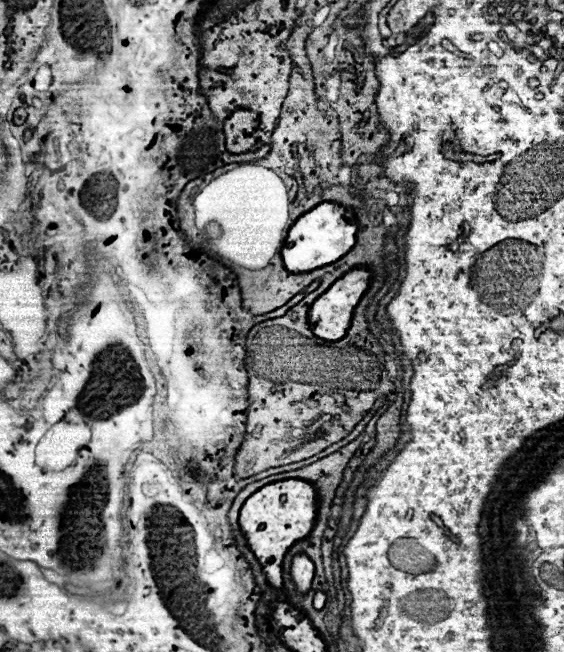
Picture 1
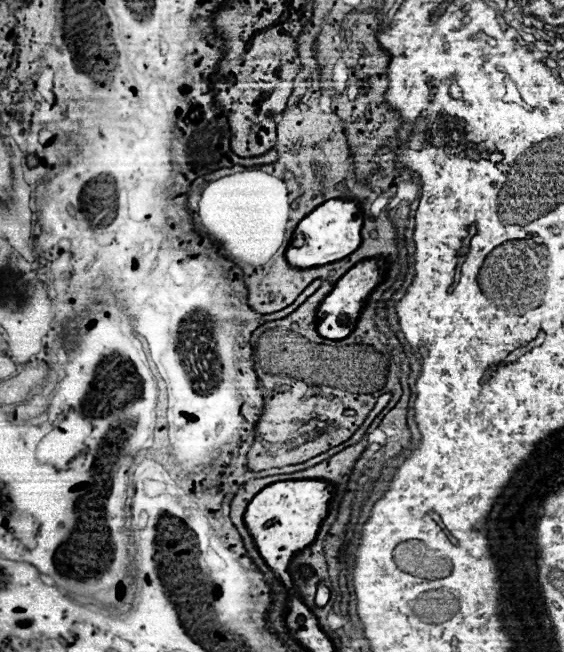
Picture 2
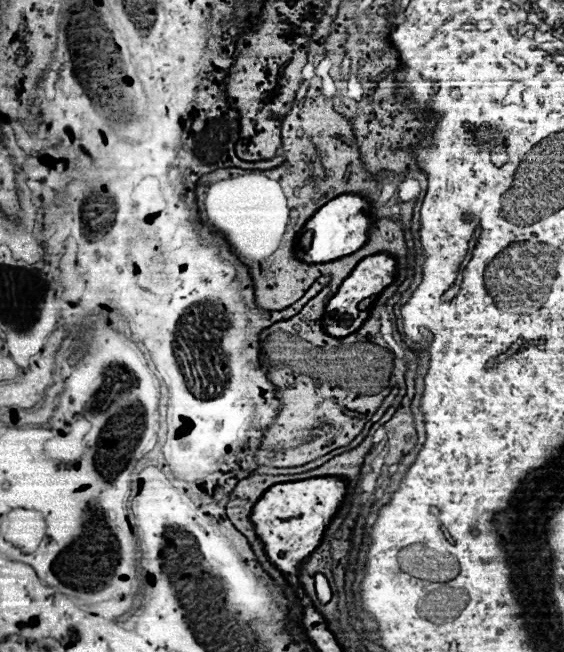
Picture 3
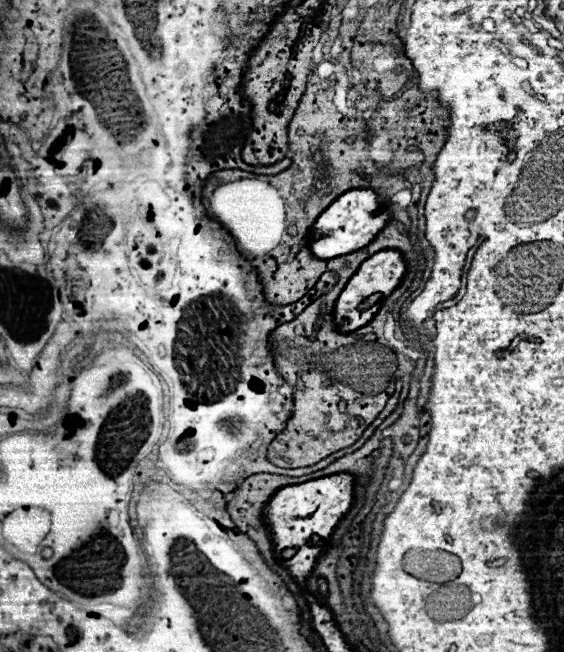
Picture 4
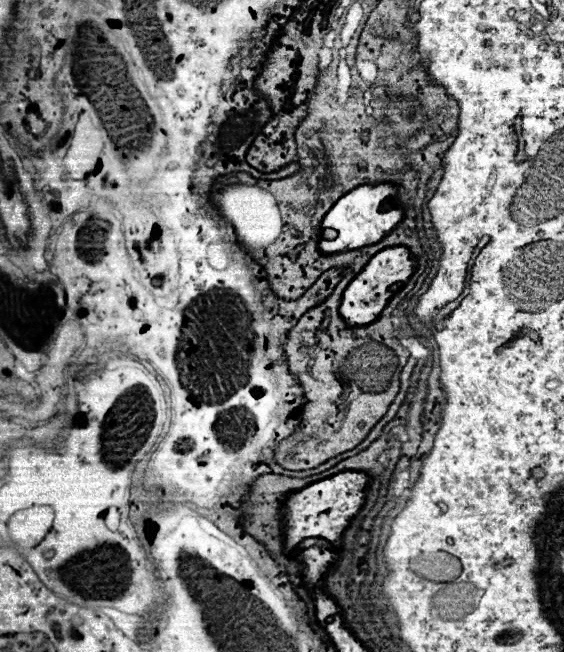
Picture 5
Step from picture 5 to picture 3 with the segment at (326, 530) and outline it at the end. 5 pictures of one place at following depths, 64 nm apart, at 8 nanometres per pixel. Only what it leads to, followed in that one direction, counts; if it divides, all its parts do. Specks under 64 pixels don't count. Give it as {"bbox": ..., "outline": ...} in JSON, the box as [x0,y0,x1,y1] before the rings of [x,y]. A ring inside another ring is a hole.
{"bbox":[252,476,348,578],"outline":[[[322,476],[310,478],[300,482],[286,482],[274,484],[264,496],[256,502],[252,510],[252,522],[256,534],[262,538],[266,554],[270,562],[280,568],[284,574],[296,578],[300,562],[308,560],[310,552],[322,542],[324,530],[338,514],[344,504],[348,482],[336,476]],[[302,556],[302,558],[300,558]]]}

